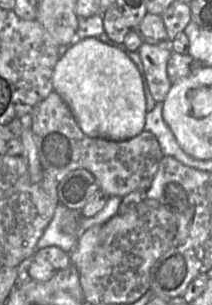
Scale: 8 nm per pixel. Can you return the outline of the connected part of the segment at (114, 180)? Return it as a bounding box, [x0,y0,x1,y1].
[31,91,164,198]

